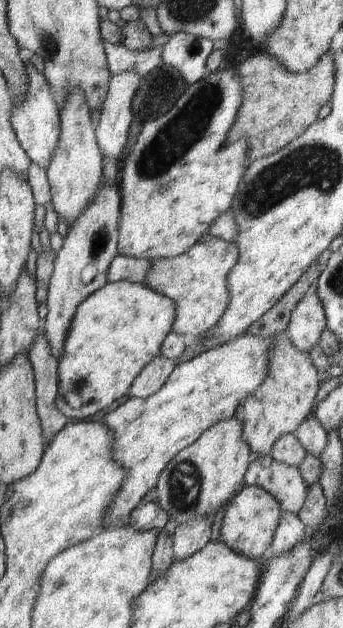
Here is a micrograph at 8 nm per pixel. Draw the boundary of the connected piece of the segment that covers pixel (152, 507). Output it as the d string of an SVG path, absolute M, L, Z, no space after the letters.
M151 489L130 512L127 524L139 532L162 531L170 516L161 508L157 489Z

